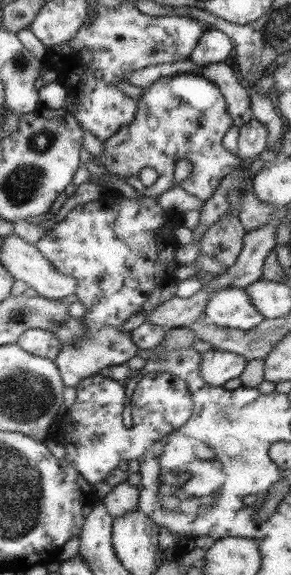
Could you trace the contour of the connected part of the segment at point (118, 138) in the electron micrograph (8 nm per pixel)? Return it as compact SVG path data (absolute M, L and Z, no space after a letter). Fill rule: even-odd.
M191 72L159 76L148 87L141 88L136 104L132 120L103 141L97 159L90 159L107 176L123 178L129 187L147 198L158 198L173 186L179 186L185 193L205 202L225 175L242 166L238 157L222 146L222 137L232 126L232 119L219 89L204 77ZM179 160L191 163L191 174L175 183L173 170ZM144 167L157 173L151 187L144 187L138 179L139 171Z

